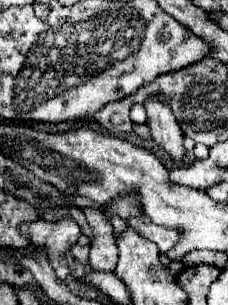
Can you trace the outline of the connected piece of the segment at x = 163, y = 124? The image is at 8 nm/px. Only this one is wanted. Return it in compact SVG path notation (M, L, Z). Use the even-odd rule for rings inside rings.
M146 100L144 104L148 112L148 126L152 130L152 140L176 162L184 164L186 148L184 148L184 132L170 108L158 100Z

